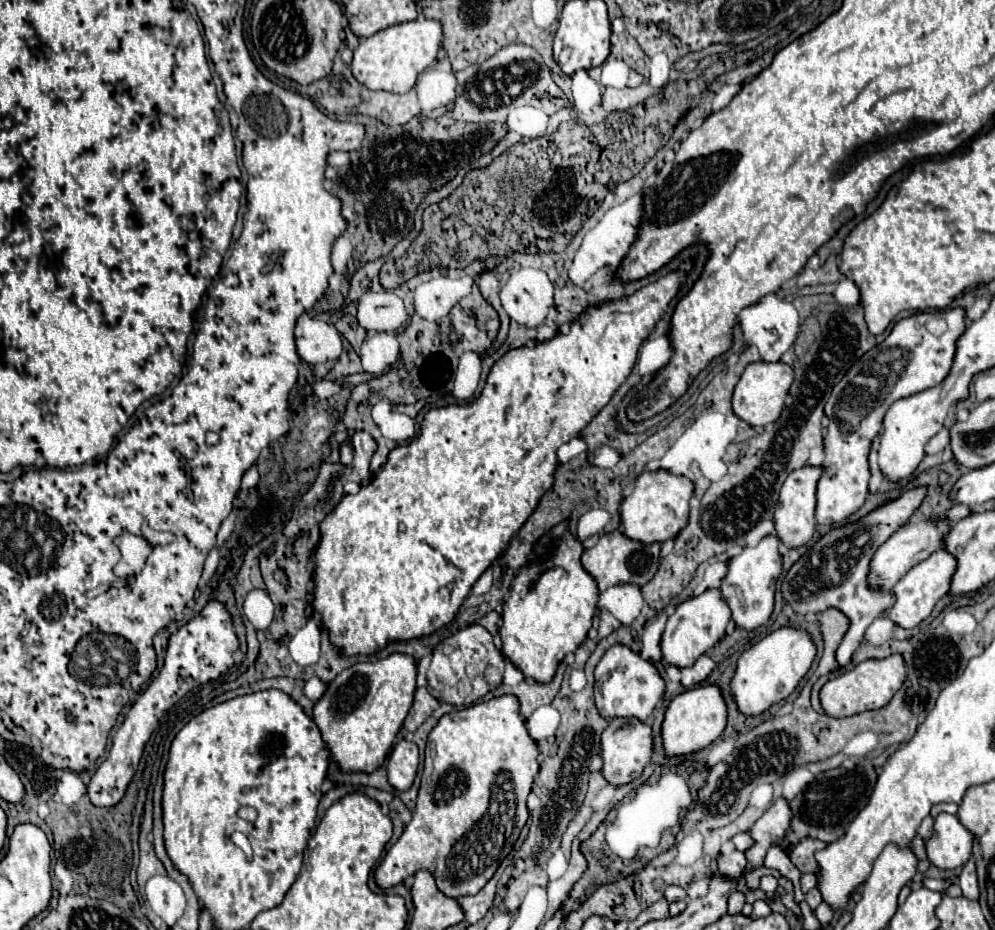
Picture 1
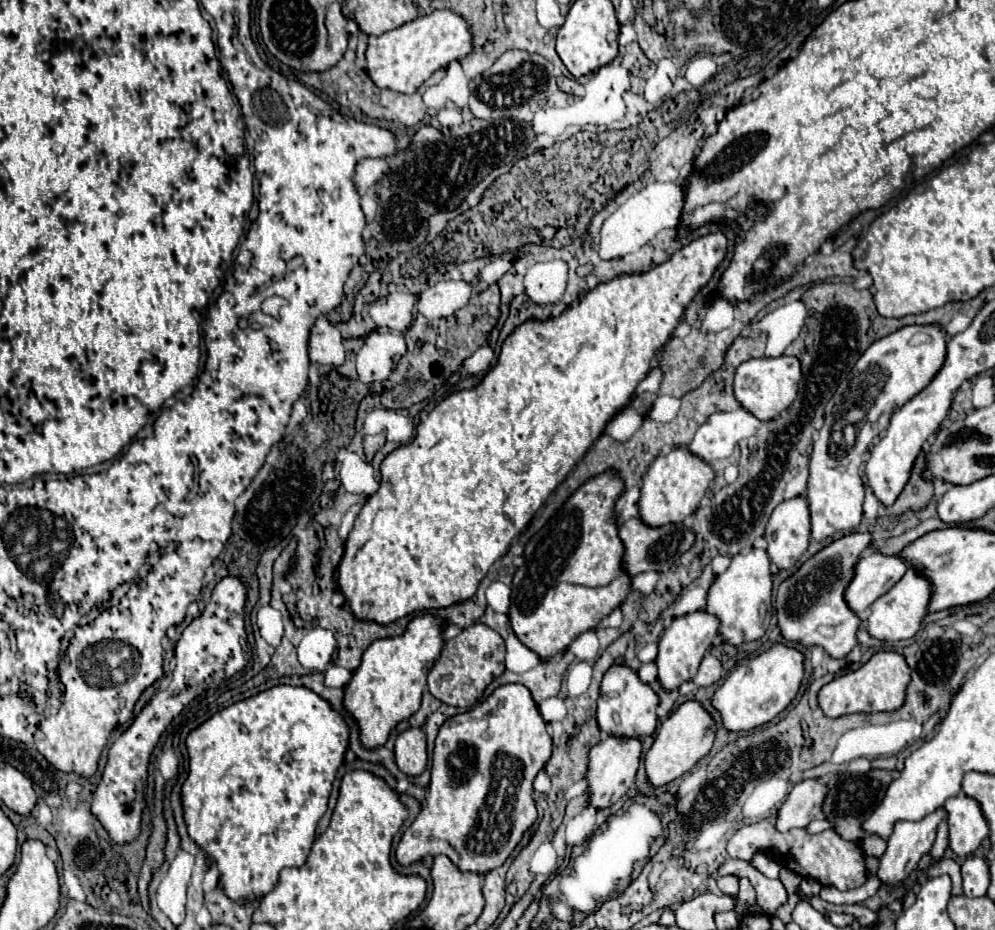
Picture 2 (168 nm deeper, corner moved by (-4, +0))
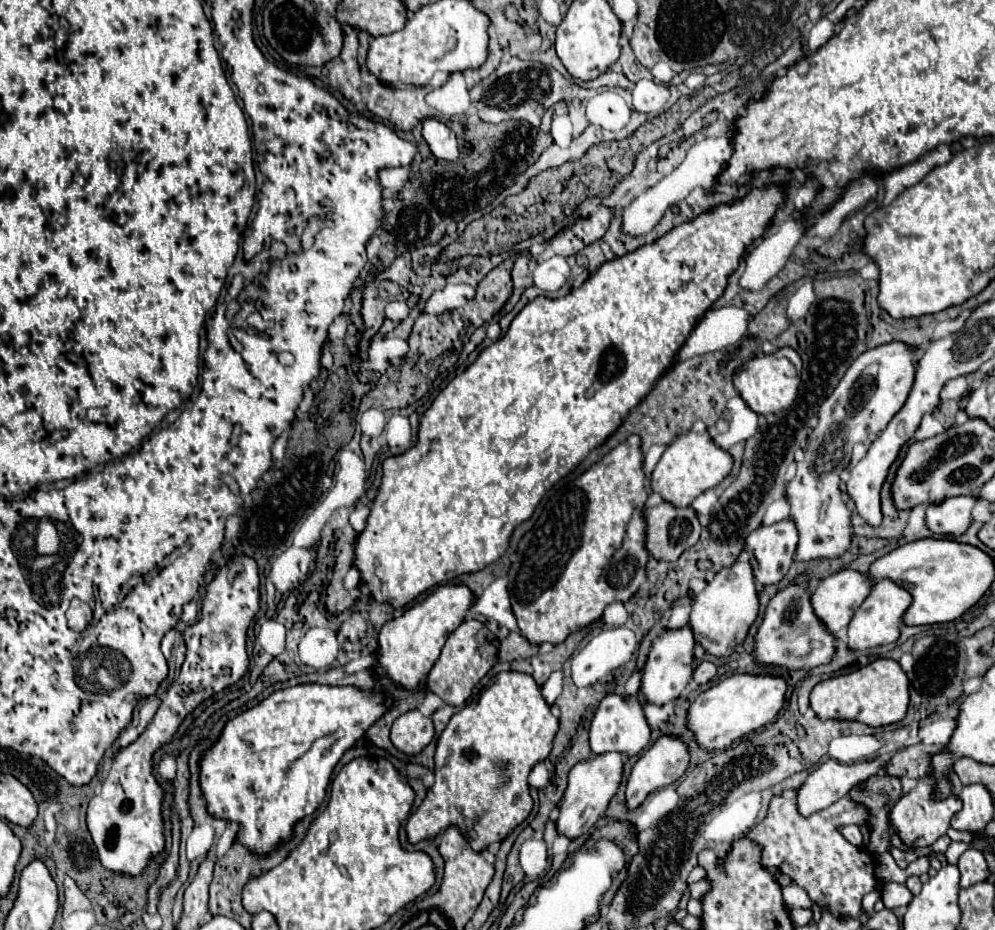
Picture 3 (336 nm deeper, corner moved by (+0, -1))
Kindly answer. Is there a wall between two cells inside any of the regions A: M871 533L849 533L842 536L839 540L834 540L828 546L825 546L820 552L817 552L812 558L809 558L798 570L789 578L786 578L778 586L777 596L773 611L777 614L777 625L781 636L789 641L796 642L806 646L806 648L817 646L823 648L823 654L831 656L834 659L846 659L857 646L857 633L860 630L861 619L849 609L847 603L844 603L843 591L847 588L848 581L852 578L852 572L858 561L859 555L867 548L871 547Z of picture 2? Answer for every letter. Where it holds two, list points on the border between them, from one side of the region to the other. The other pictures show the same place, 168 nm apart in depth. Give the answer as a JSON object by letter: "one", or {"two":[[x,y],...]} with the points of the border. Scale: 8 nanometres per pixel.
{"A":"one"}

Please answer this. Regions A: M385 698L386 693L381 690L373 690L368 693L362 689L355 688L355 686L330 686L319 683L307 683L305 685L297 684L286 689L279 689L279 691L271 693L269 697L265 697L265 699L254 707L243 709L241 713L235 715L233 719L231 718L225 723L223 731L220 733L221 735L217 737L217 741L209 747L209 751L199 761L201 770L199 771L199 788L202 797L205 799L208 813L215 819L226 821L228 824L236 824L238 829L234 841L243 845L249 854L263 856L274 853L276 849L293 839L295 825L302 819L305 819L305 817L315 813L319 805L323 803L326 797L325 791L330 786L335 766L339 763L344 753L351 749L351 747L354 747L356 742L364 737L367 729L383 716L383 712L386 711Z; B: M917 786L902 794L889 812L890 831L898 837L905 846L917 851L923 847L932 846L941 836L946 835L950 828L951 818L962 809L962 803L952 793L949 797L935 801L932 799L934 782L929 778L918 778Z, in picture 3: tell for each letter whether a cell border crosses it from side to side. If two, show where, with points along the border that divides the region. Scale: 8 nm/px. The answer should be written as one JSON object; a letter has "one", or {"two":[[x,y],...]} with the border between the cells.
{"A":"one","B":"one"}

